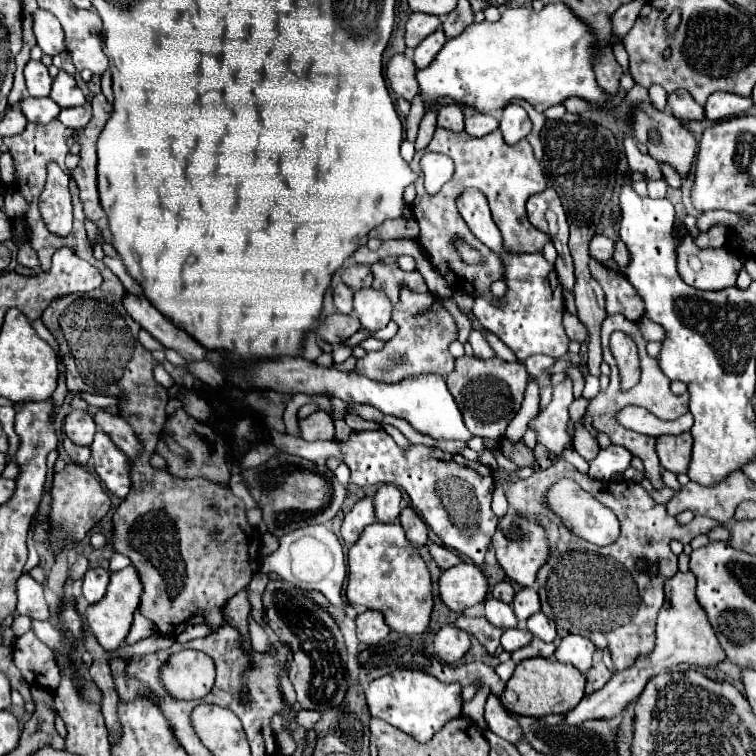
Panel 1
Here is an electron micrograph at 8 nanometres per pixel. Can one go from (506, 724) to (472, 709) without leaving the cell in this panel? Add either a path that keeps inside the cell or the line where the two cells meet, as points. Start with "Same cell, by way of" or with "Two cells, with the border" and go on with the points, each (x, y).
Two cells, with the border (488, 729), (486, 720), (484, 719), (484, 713), (486, 701), (492, 693)

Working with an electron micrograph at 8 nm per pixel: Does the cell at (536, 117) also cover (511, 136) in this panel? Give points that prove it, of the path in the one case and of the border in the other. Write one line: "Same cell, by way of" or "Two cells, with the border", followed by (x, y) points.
Two cells, with the border (515, 102), (516, 104), (521, 105), (521, 107), (523, 107), (523, 109), (525, 109), (525, 111), (528, 113), (528, 116), (532, 121), (532, 132)

